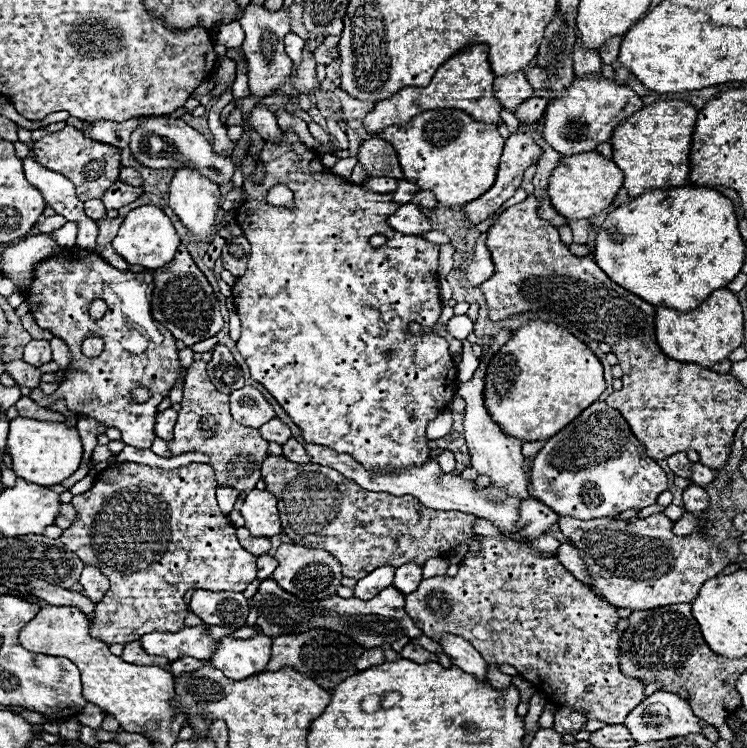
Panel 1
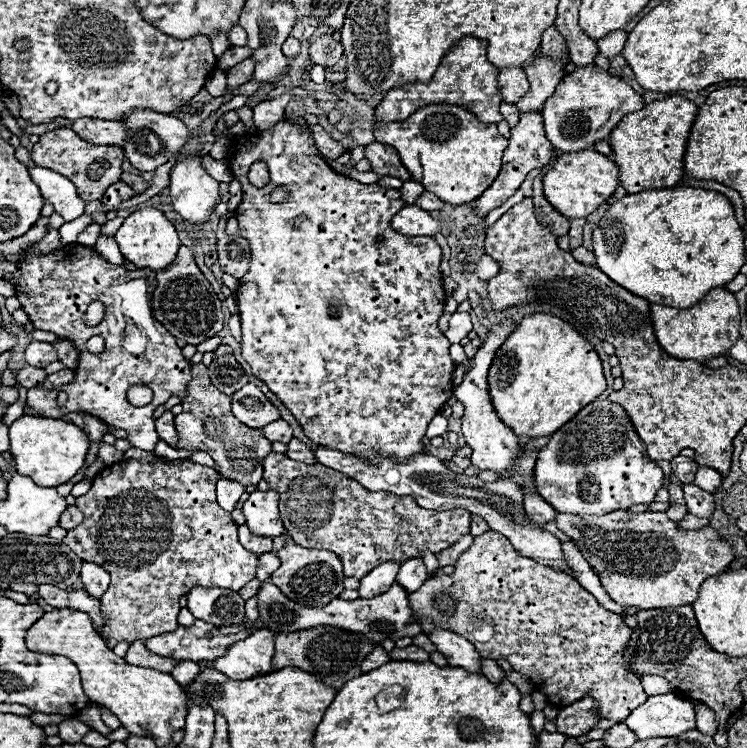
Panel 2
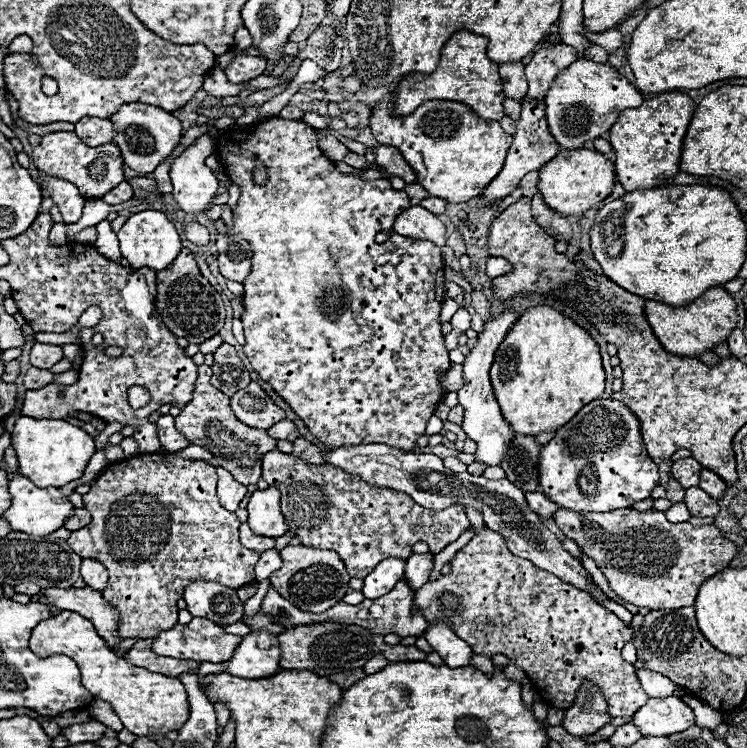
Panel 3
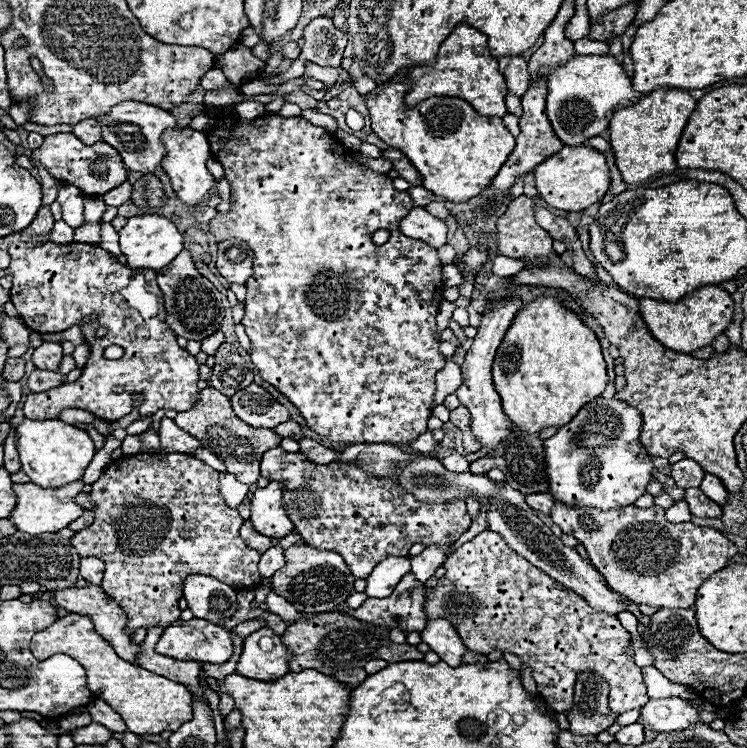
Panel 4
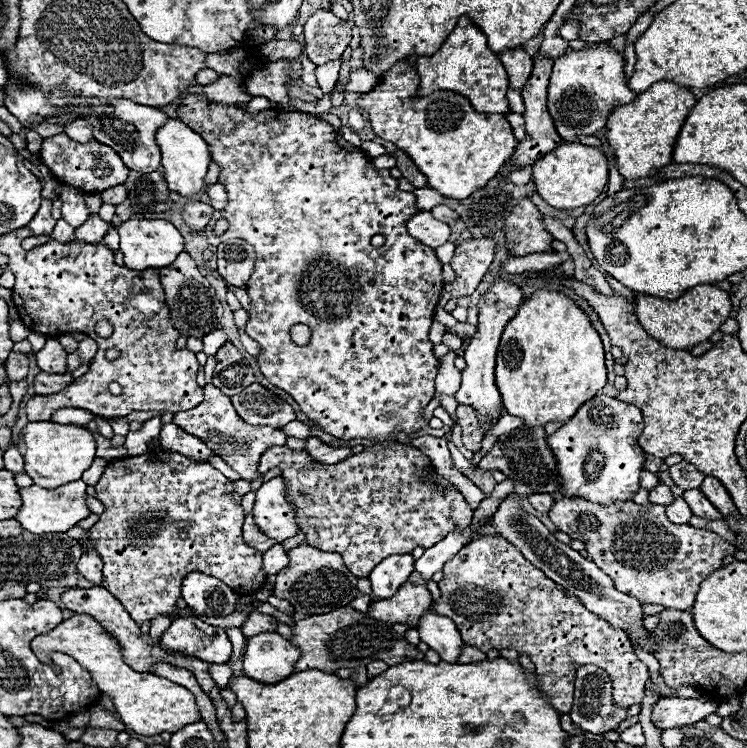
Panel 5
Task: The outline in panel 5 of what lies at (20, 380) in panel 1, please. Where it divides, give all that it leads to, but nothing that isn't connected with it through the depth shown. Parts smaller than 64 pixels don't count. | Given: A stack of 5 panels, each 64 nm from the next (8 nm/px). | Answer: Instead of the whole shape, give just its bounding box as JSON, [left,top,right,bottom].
[34,372,74,396]

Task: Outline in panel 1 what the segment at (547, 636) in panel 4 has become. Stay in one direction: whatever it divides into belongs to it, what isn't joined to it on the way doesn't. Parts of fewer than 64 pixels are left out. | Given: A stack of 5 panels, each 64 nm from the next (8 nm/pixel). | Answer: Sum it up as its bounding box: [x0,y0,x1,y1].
[404,536,644,724]

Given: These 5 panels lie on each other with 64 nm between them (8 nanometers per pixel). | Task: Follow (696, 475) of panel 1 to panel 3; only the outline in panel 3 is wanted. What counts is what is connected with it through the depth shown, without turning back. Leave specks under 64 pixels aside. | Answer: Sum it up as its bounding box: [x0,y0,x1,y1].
[698,468,726,498]

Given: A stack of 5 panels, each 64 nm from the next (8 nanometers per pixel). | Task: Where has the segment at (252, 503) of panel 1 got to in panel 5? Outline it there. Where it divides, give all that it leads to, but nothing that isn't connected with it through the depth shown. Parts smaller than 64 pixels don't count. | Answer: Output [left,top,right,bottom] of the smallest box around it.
[254,476,300,542]

